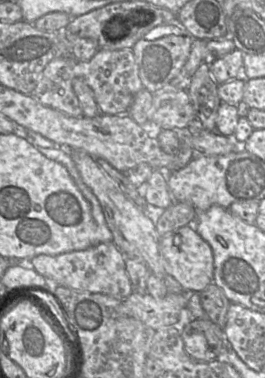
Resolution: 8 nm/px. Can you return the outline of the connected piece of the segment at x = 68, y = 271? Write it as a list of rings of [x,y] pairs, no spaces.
[[[102,242],[85,250],[58,255],[40,254],[33,257],[26,264],[58,285],[76,291],[101,293],[123,300],[133,292],[132,284],[126,272],[125,261],[125,255],[113,242]]]

